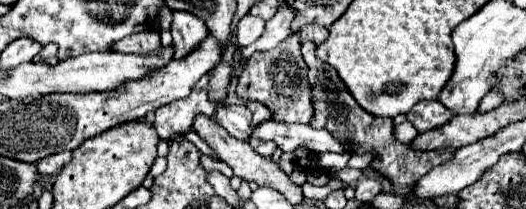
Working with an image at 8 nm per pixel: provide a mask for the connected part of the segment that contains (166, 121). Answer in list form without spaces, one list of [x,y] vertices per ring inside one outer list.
[[[203,75],[193,87],[189,97],[163,105],[155,111],[155,131],[161,139],[169,139],[173,133],[187,133],[193,125],[193,117],[203,113],[211,117],[215,113],[215,101],[209,99],[209,75]]]

